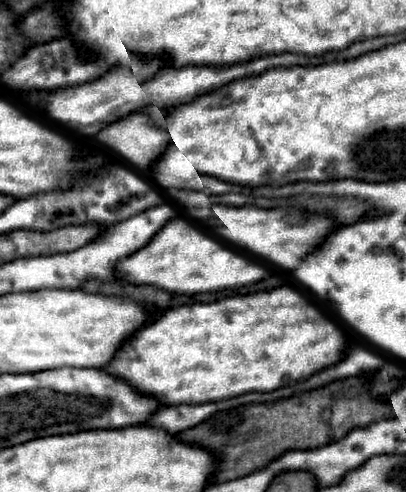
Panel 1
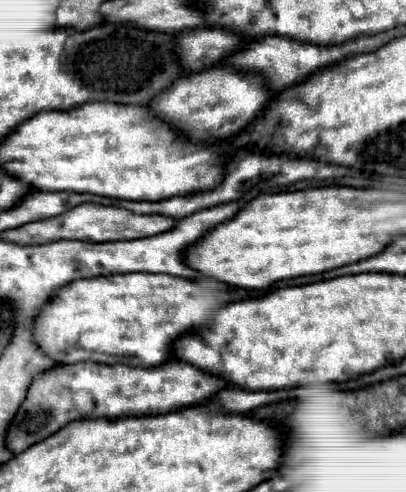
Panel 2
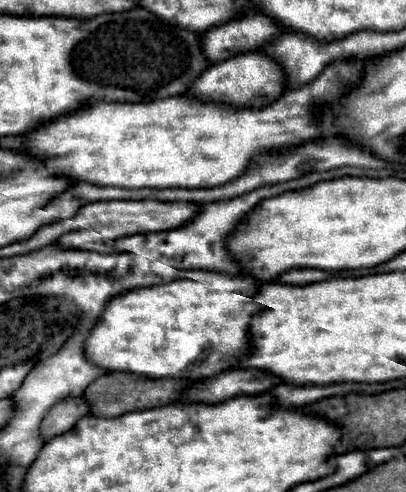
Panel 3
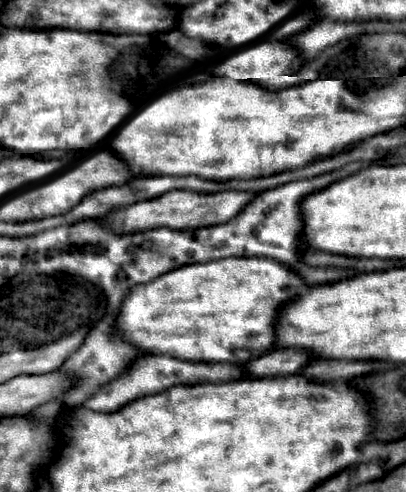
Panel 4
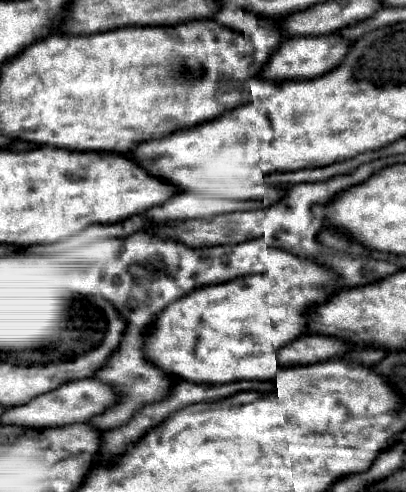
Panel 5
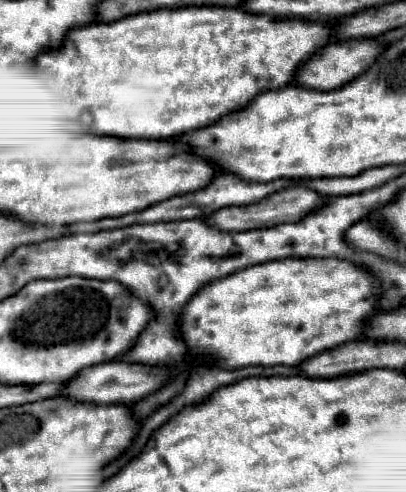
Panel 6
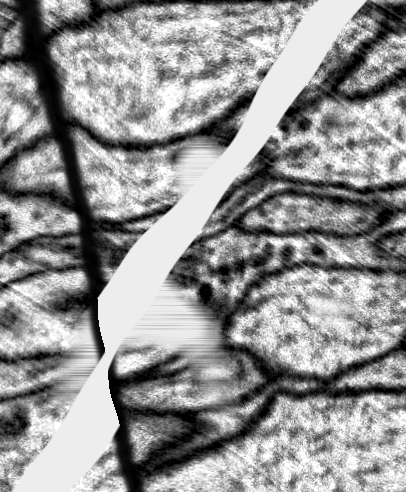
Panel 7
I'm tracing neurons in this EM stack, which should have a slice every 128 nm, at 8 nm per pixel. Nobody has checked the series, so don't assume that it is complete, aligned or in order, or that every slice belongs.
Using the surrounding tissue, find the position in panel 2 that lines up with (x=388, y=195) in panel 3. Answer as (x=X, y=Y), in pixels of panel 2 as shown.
(x=391, y=199)

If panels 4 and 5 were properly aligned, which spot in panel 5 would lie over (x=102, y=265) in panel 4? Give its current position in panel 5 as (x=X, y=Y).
(x=98, y=288)

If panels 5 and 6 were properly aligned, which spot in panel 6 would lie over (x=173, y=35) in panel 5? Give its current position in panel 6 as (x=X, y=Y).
(x=171, y=23)

